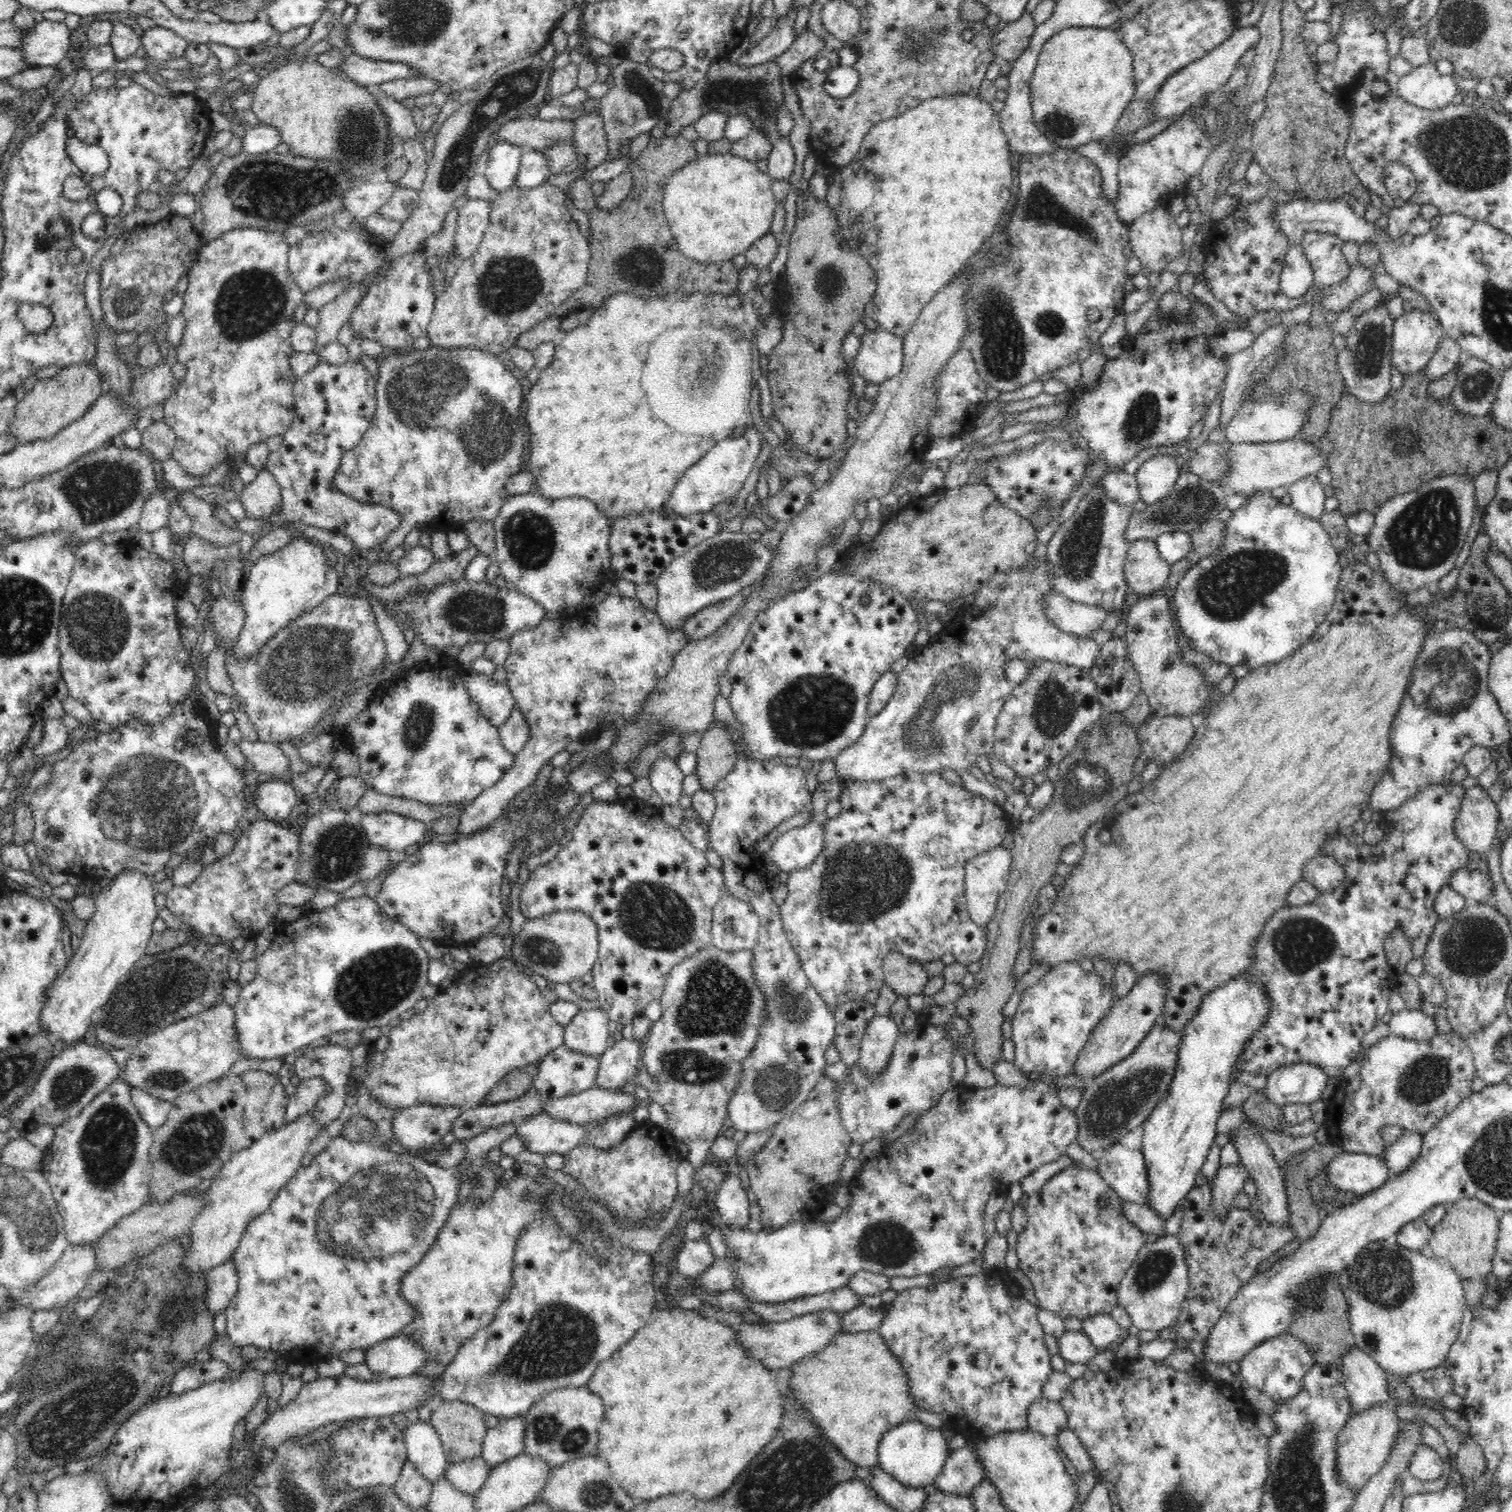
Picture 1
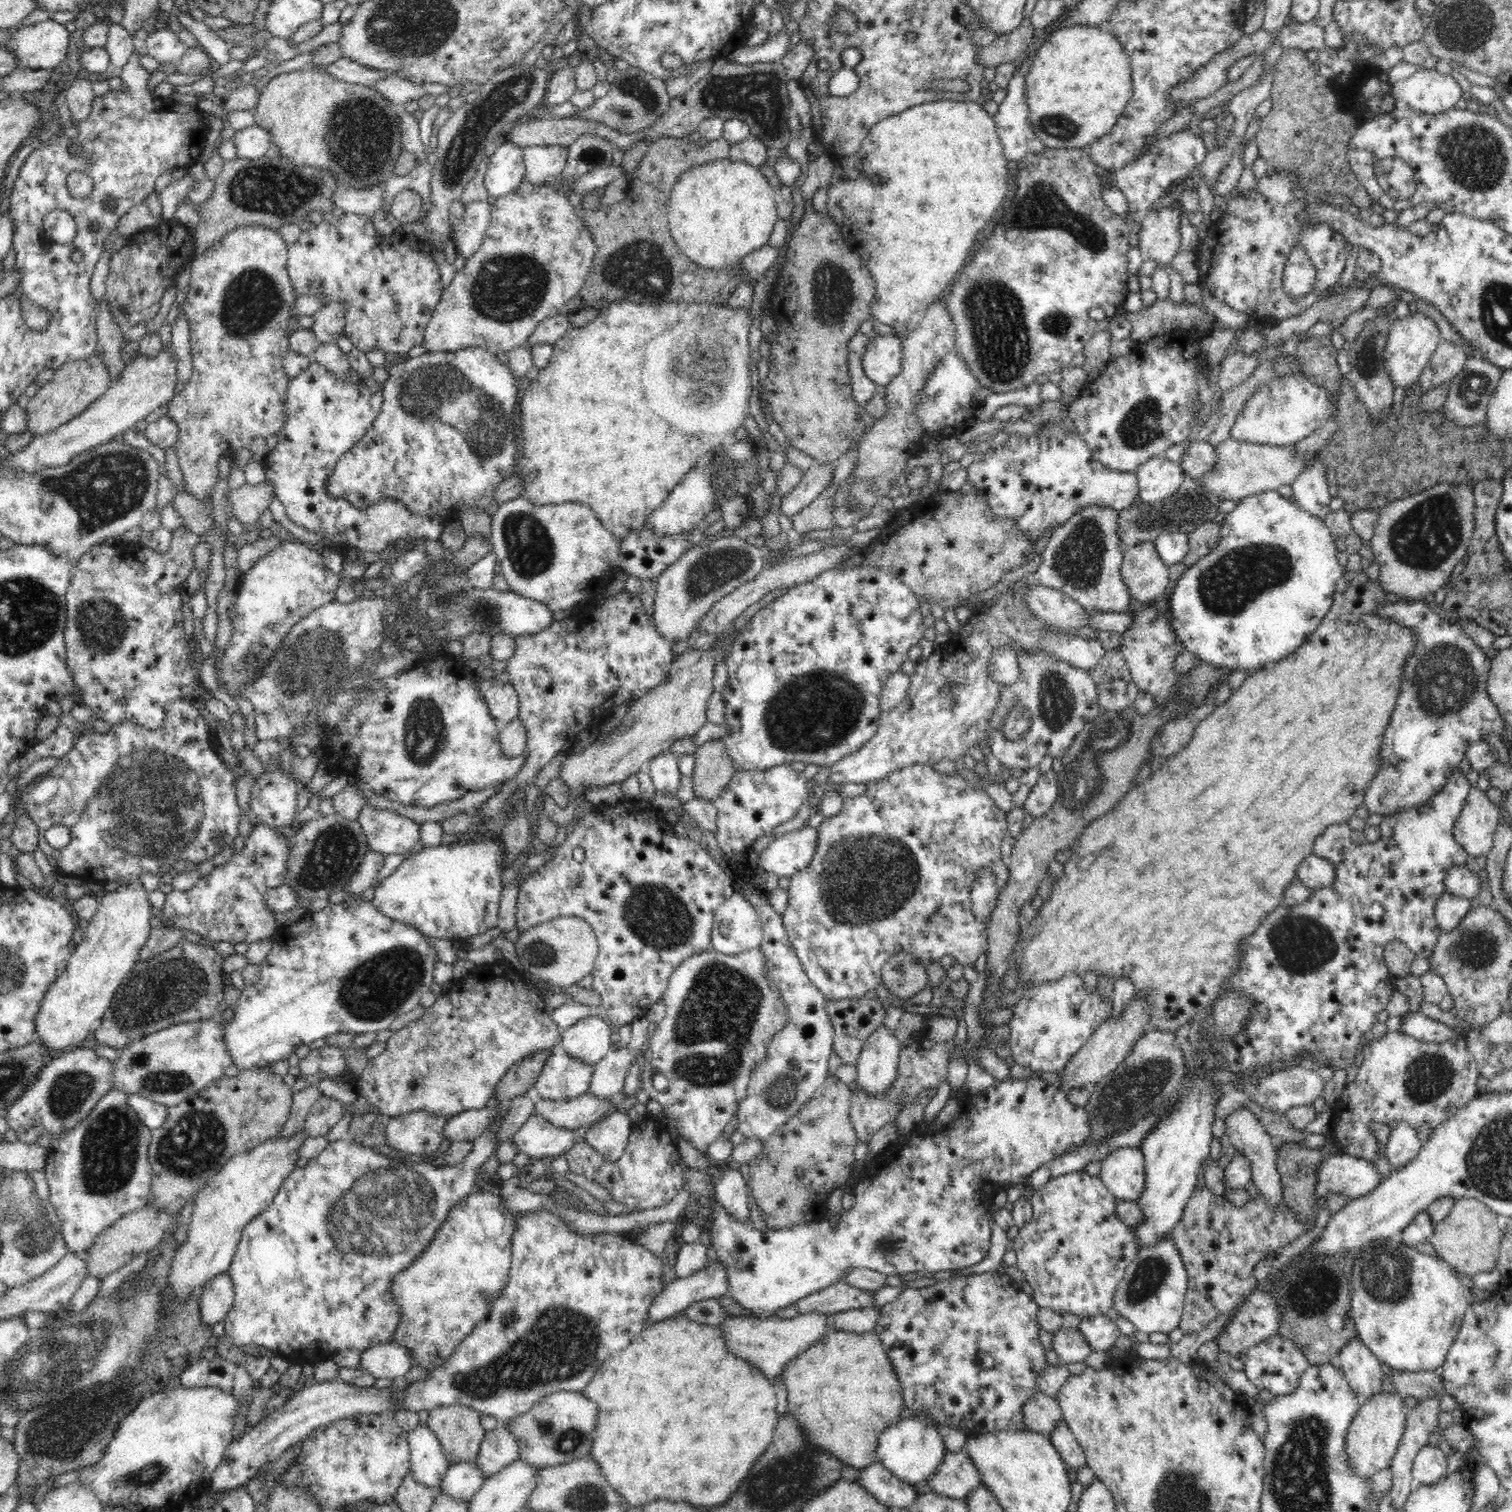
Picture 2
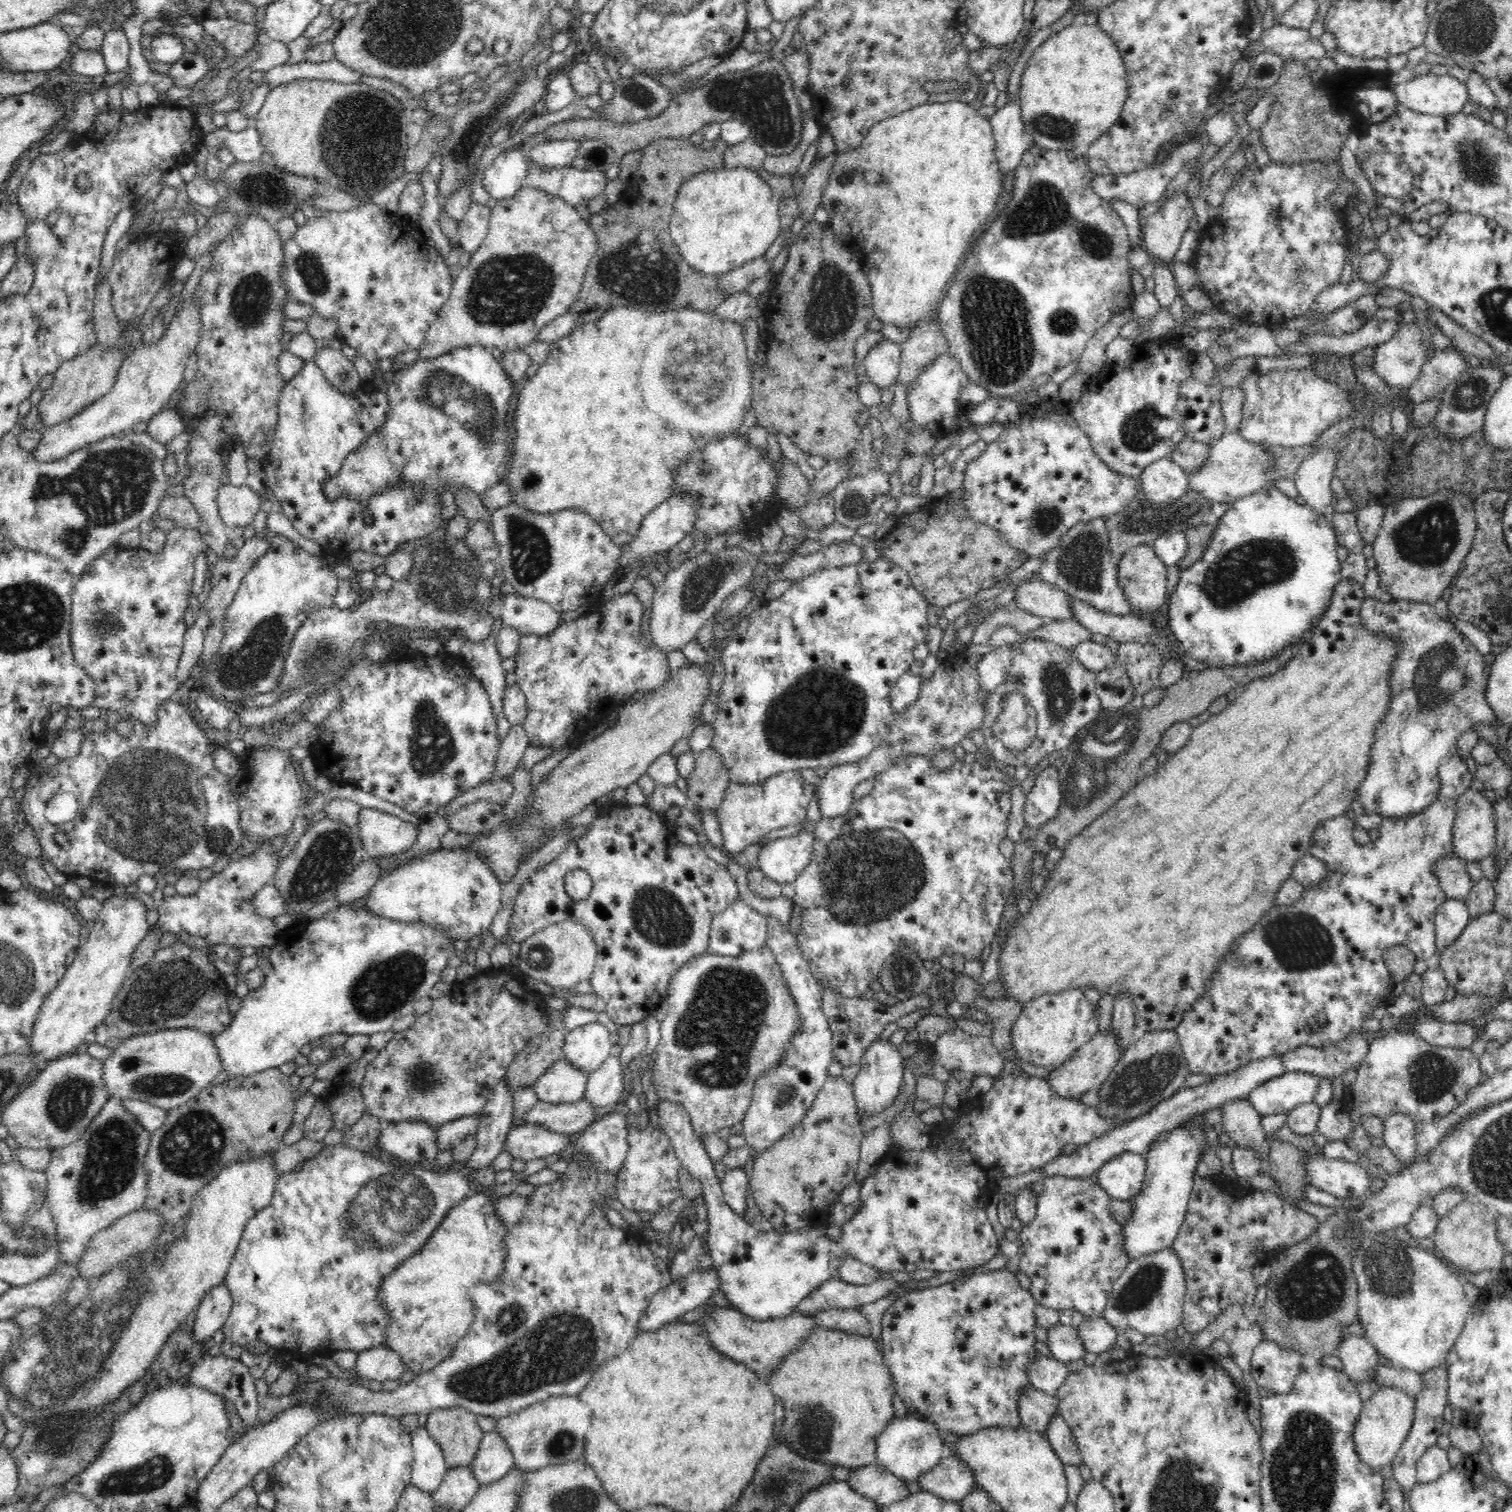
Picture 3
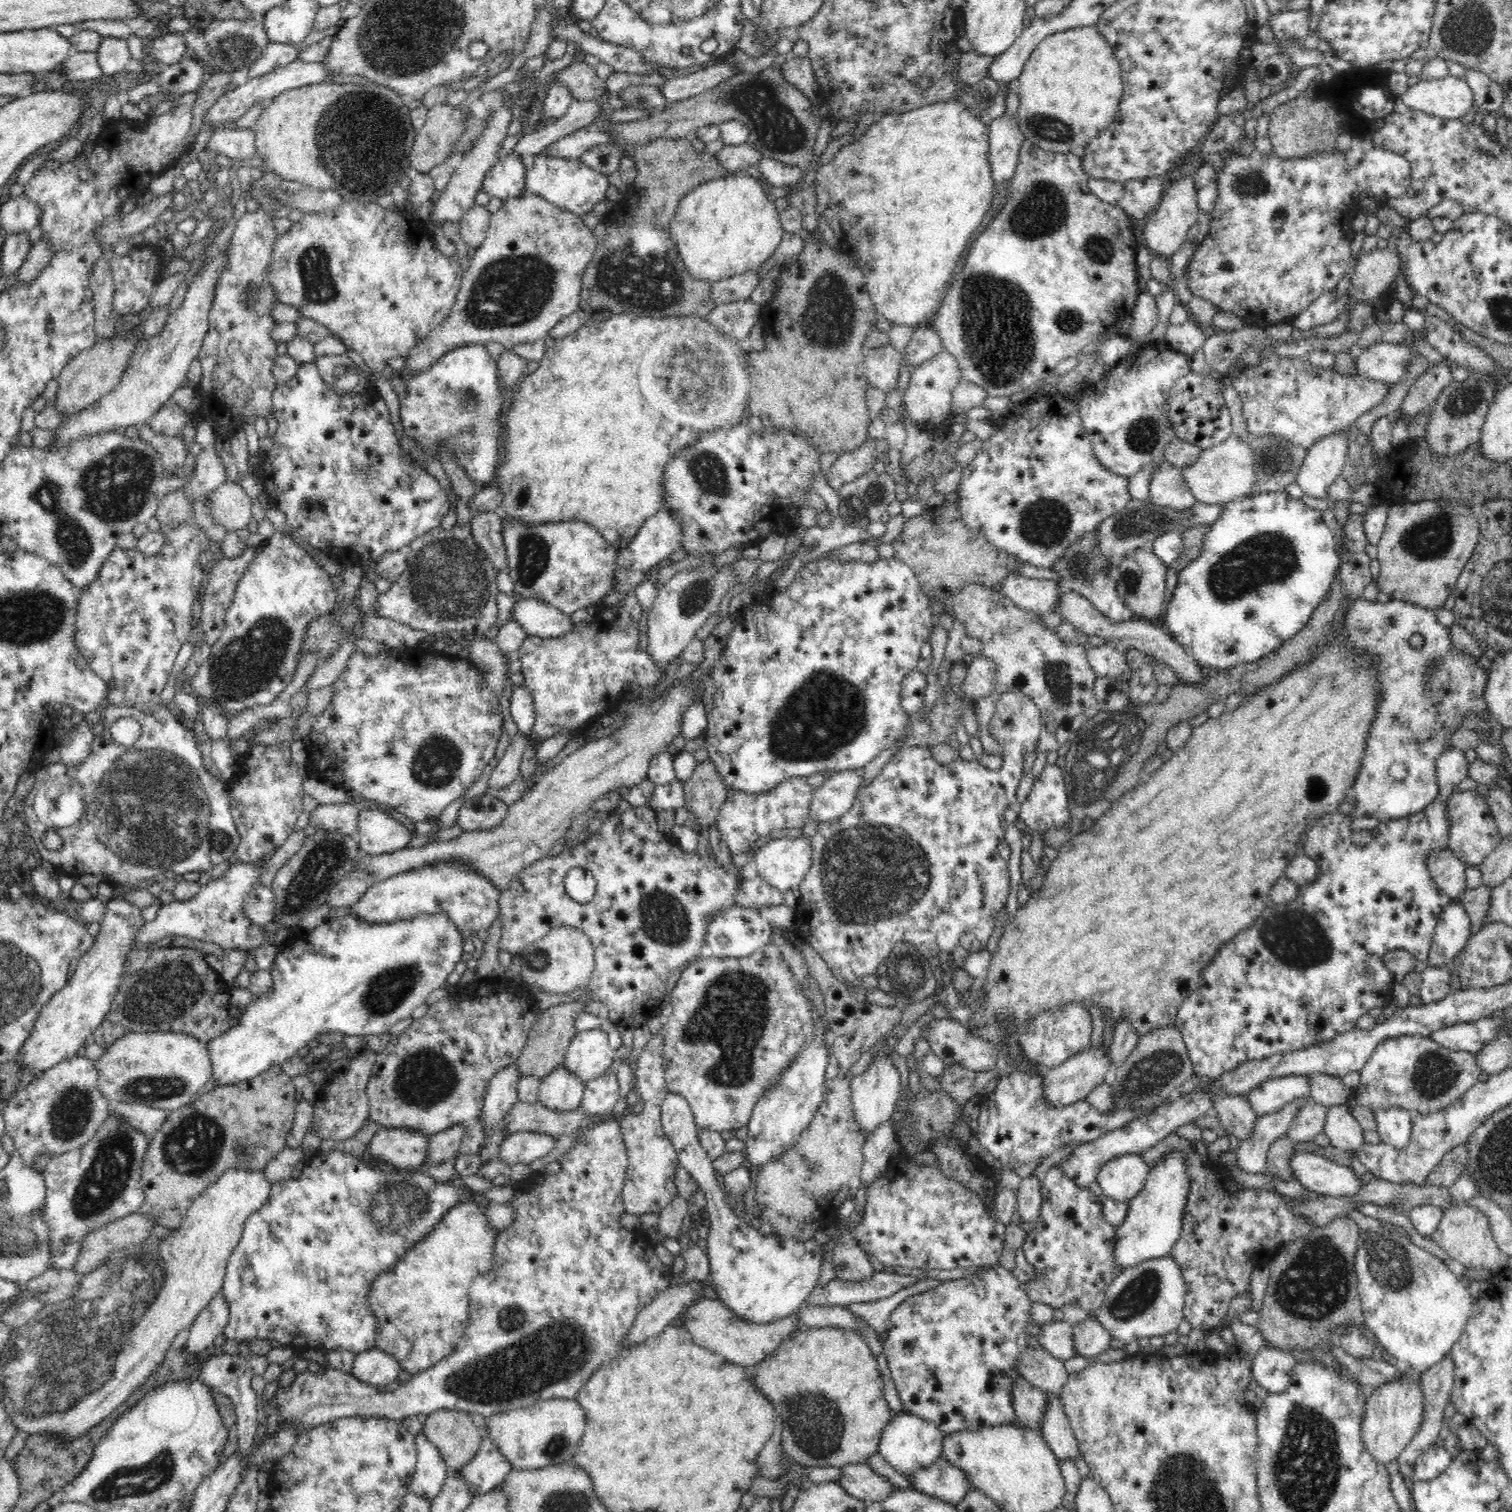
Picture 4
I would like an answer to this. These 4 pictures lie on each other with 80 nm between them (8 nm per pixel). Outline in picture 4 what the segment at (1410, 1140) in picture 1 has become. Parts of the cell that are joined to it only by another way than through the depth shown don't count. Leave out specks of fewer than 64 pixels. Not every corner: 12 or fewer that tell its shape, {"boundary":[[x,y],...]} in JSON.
{"boundary":[[1400,1108],[1374,1113],[1381,1142],[1404,1150],[1414,1115]]}

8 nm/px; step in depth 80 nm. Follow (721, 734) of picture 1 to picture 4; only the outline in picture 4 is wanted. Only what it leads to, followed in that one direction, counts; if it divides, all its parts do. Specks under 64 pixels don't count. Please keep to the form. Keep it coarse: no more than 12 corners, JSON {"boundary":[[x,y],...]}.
{"boundary":[[710,758],[683,782],[700,836],[717,824],[728,787]]}

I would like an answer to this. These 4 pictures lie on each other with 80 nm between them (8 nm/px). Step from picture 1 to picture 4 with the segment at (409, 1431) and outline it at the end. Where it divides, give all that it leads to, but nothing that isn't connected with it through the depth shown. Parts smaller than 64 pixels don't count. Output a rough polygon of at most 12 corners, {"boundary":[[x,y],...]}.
{"boundary":[[416,1437],[411,1489],[431,1501],[448,1475],[440,1451]]}

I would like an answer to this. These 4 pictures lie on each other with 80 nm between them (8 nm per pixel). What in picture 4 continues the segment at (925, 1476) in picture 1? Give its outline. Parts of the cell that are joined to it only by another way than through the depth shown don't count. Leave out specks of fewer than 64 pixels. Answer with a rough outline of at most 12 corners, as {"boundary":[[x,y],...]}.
{"boundary":[[905,1411],[884,1427],[878,1451],[905,1476],[941,1457],[943,1432]]}

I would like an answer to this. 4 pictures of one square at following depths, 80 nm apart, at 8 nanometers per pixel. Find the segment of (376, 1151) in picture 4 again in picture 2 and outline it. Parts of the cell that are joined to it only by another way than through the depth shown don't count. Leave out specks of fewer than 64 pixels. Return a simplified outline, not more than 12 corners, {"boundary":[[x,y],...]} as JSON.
{"boundary":[[422,1110],[393,1116],[386,1144],[436,1154],[449,1119]]}

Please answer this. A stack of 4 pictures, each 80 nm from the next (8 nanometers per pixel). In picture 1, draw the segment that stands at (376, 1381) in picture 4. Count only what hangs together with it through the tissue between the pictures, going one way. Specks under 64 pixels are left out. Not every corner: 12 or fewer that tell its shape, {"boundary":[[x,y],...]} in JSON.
{"boundary":[[401,1333],[366,1350],[382,1377],[404,1378],[427,1364],[426,1351]]}

